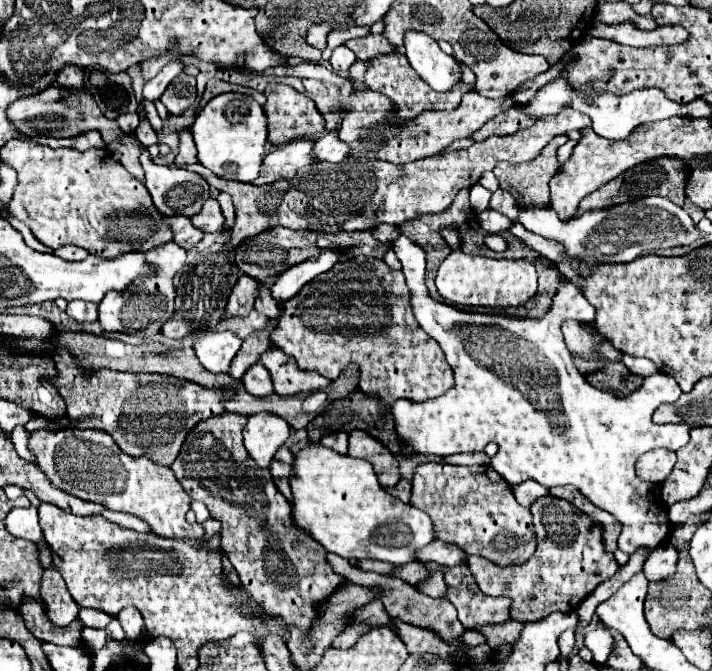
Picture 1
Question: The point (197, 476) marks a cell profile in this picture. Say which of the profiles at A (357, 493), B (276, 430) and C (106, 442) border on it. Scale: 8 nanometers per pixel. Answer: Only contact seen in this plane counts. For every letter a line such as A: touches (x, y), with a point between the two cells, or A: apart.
A: touches (303, 532)
B: touches (246, 449)
C: touches (180, 483)

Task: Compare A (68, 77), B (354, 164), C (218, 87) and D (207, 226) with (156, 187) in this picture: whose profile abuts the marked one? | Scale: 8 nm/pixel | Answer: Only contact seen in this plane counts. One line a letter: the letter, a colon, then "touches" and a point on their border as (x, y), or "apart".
A: apart
B: touches (199, 175)
C: apart
D: touches (200, 209)

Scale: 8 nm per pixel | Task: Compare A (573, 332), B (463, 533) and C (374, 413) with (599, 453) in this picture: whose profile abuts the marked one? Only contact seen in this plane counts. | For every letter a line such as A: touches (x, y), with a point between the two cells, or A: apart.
A: touches (563, 334)
B: touches (501, 476)
C: touches (395, 426)

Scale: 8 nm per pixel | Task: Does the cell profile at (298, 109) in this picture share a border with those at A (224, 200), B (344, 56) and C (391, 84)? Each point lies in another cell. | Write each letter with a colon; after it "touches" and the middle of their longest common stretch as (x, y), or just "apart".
A: apart
B: apart
C: apart

